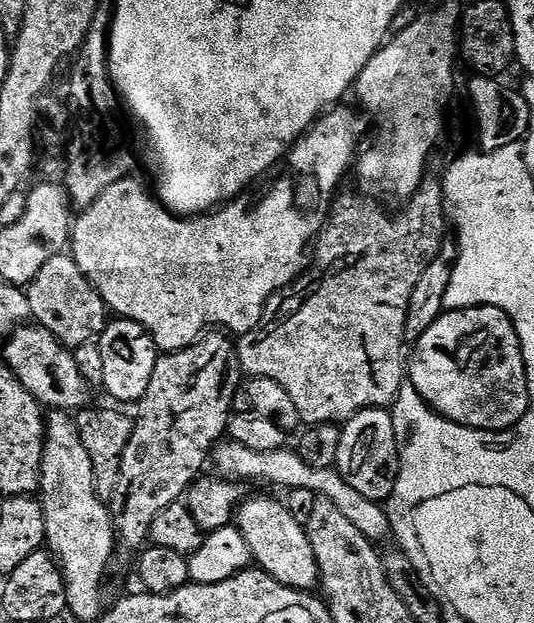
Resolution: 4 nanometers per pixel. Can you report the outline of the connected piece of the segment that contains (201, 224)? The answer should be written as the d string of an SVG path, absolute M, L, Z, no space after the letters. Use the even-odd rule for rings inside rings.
M332 108L301 134L285 158L283 174L260 201L254 197L254 192L248 191L214 211L202 215L176 215L136 179L113 183L97 203L74 218L70 256L99 292L108 310L116 318L141 323L155 340L155 348L160 354L176 353L194 345L201 336L199 325L213 325L209 327L235 333L231 335L256 329L268 299L292 285L304 272L309 246L327 223L343 176L350 169L352 172L356 164L355 113L343 108Z

